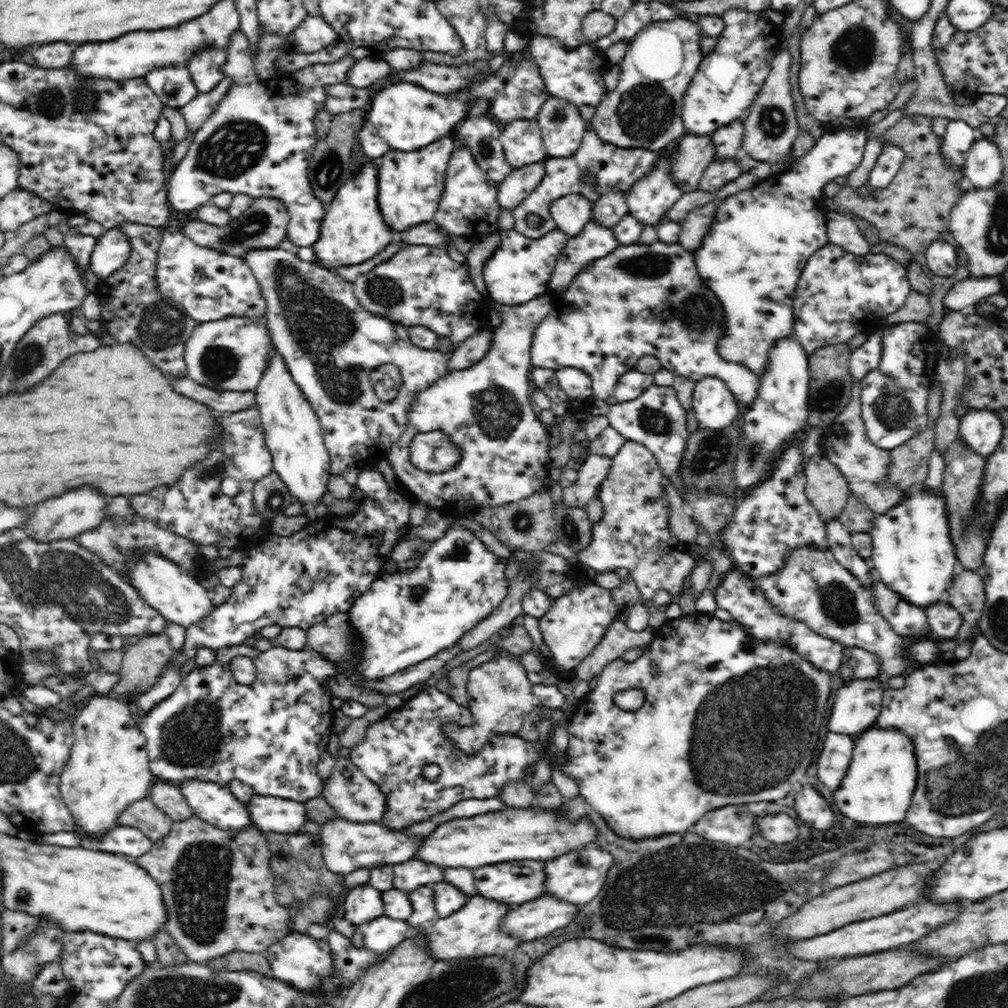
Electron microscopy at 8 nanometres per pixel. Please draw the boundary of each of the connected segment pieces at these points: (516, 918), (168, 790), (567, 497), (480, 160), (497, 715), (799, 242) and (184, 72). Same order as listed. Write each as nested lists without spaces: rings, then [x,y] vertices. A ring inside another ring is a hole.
[[[541,896],[528,904],[516,906],[518,908],[508,912],[510,916],[506,914],[499,926],[511,938],[523,942],[536,942],[536,938],[566,928],[566,924],[580,914],[580,906],[562,900],[550,900],[550,896]]]
[[[154,780],[150,796],[157,808],[160,808],[173,821],[184,821],[195,816],[190,804],[176,783]]]
[[[605,456],[586,457],[577,471],[576,482],[572,486],[563,487],[561,504],[565,504],[568,508],[583,508],[587,502],[596,499],[600,483],[608,474],[610,463],[611,459]]]
[[[470,116],[460,126],[460,134],[468,142],[468,150],[474,155],[478,166],[497,183],[502,182],[516,168],[506,162],[499,138],[490,140],[490,126],[496,126],[490,116]]]
[[[506,650],[470,670],[467,678],[466,706],[471,710],[472,732],[476,734],[476,740],[472,742],[474,750],[482,748],[496,733],[512,733],[517,736],[526,716],[541,704],[540,699],[532,693],[533,683],[526,673],[520,658]]]
[[[861,125],[857,128],[842,128],[834,133],[824,133],[818,140],[815,140],[815,145],[804,154],[804,156],[796,160],[796,165],[791,169],[778,171],[777,174],[766,176],[766,179],[762,179],[758,184],[754,184],[754,188],[746,189],[745,191],[738,192],[738,194],[716,202],[716,214],[714,218],[720,218],[720,224],[714,226],[714,230],[710,232],[710,236],[704,238],[704,244],[699,245],[693,252],[693,255],[700,276],[702,276],[702,278],[706,280],[706,284],[716,292],[716,296],[720,298],[720,302],[722,302],[724,308],[726,308],[726,310],[724,310],[724,314],[726,314],[726,316],[724,316],[726,334],[717,341],[720,359],[727,360],[728,363],[742,364],[751,374],[755,374],[755,372],[760,372],[762,368],[766,369],[769,366],[772,344],[774,344],[776,340],[789,337],[790,334],[793,333],[795,324],[793,305],[799,276],[802,274],[807,260],[810,260],[810,256],[819,248],[830,243],[830,238],[828,238],[826,232],[826,188],[830,188],[830,184],[834,184],[834,181],[841,181],[853,170],[858,168],[863,157],[863,152],[865,151],[866,137],[867,130]]]
[[[166,66],[160,70],[156,68],[144,78],[163,105],[173,109],[186,106],[199,94],[188,67]]]

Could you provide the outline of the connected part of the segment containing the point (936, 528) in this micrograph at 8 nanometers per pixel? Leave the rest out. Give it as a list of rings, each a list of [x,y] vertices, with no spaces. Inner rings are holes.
[[[923,484],[913,486],[907,491],[906,500],[898,502],[884,515],[876,514],[872,522],[869,533],[873,552],[869,563],[877,578],[905,602],[916,607],[929,607],[938,602],[940,594],[952,586],[956,564],[956,545],[950,537],[944,495]]]

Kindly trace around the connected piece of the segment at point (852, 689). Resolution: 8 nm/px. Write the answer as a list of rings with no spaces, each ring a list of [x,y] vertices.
[[[846,680],[834,699],[829,730],[856,736],[872,727],[882,708],[884,691],[878,680]]]

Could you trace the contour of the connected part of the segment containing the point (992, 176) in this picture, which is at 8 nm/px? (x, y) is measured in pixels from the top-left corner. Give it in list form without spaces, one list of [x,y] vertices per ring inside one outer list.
[[[978,131],[977,137],[965,154],[965,167],[962,174],[968,176],[975,187],[988,188],[1001,178],[1003,164],[1002,155],[990,142],[990,138]]]

